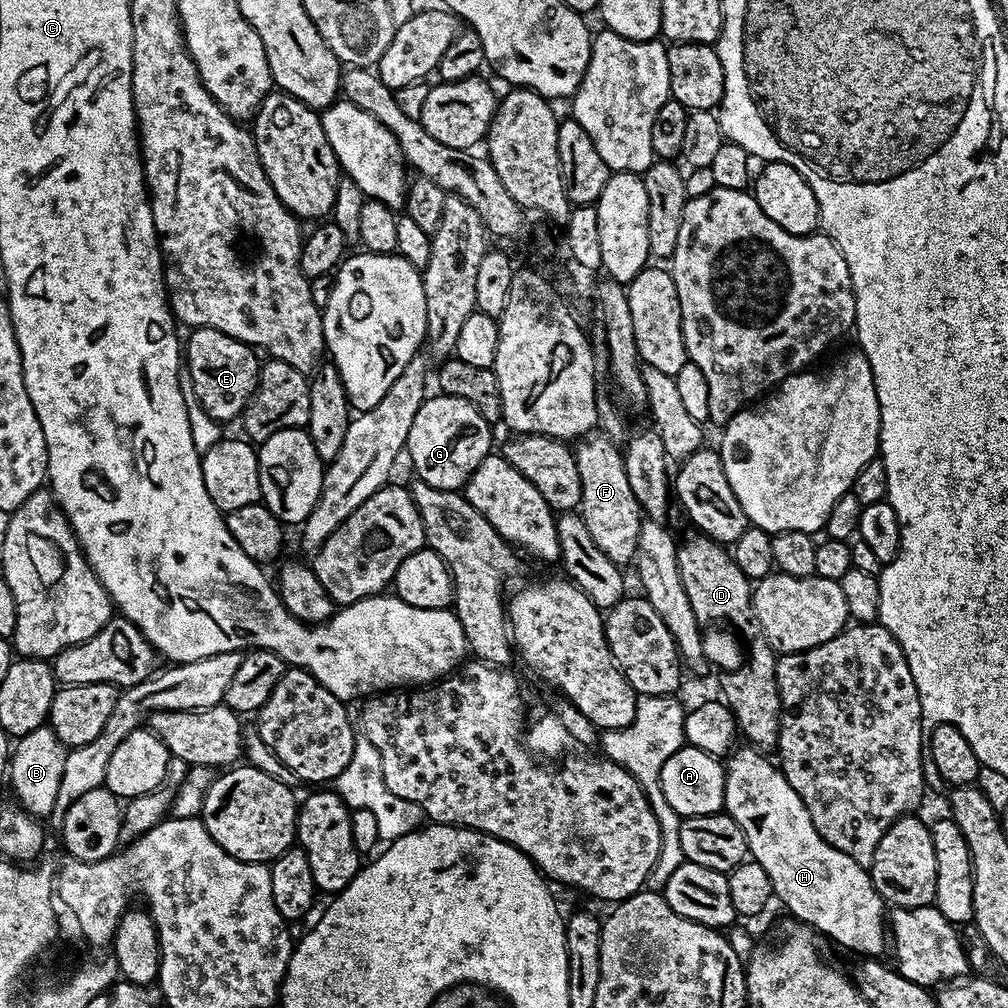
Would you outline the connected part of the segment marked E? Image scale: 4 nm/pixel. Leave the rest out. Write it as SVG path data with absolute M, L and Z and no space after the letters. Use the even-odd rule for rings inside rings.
M197 328L191 334L193 336L186 340L186 366L190 370L190 378L194 378L194 394L198 394L202 410L221 422L235 416L237 419L248 405L260 379L261 361L256 360L253 345L243 344L241 340L213 328Z

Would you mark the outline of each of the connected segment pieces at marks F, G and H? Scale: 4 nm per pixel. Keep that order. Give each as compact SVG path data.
M589 434L583 437L575 445L574 451L578 478L582 480L578 515L586 522L590 538L594 538L598 550L602 550L606 558L621 566L631 565L636 559L642 511L634 491L630 488L624 465L624 452L615 441L604 434Z
M429 395L424 405L418 410L418 414L414 414L414 426L410 426L410 434L406 441L406 456L412 459L415 475L422 482L443 492L455 492L463 489L474 474L474 470L478 470L480 463L493 451L492 431L494 428L486 422L486 418L482 418L482 414L478 414L478 410L474 410L474 406L470 406L470 402L453 396L435 395Z
M737 747L727 757L724 769L724 807L723 811L742 830L742 834L748 843L748 855L756 861L762 870L770 877L772 890L777 901L781 900L795 919L801 924L815 928L821 937L833 940L852 952L861 952L864 958L883 957L884 940L886 944L886 905L884 899L876 892L869 869L854 862L850 854L842 854L810 822L810 814L798 798L794 786L786 782L784 773L780 771L775 763L768 761L765 753L751 747Z

